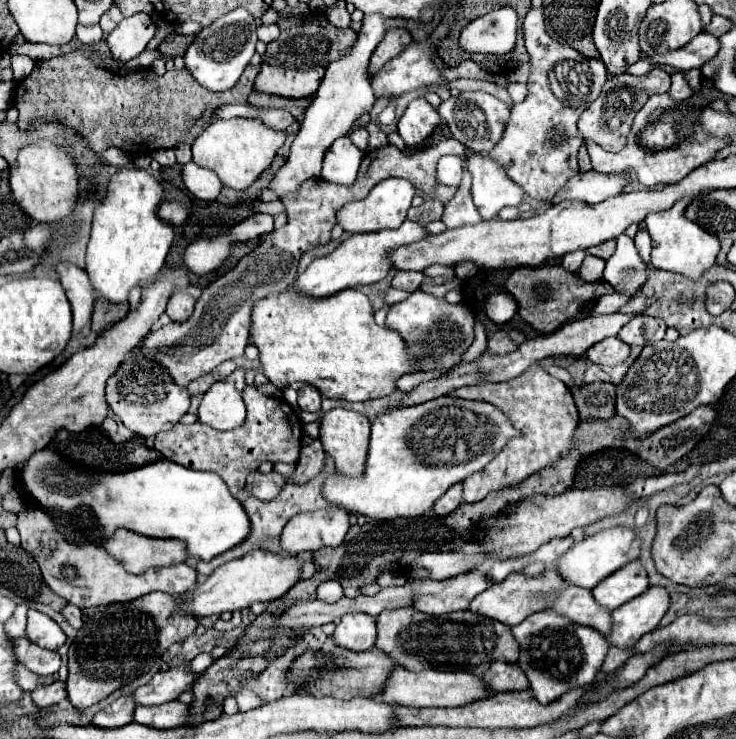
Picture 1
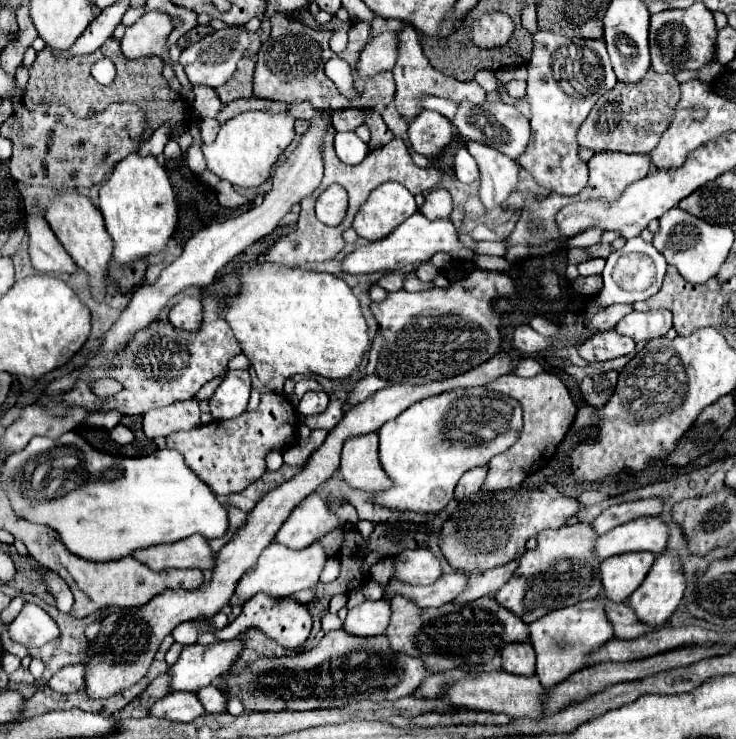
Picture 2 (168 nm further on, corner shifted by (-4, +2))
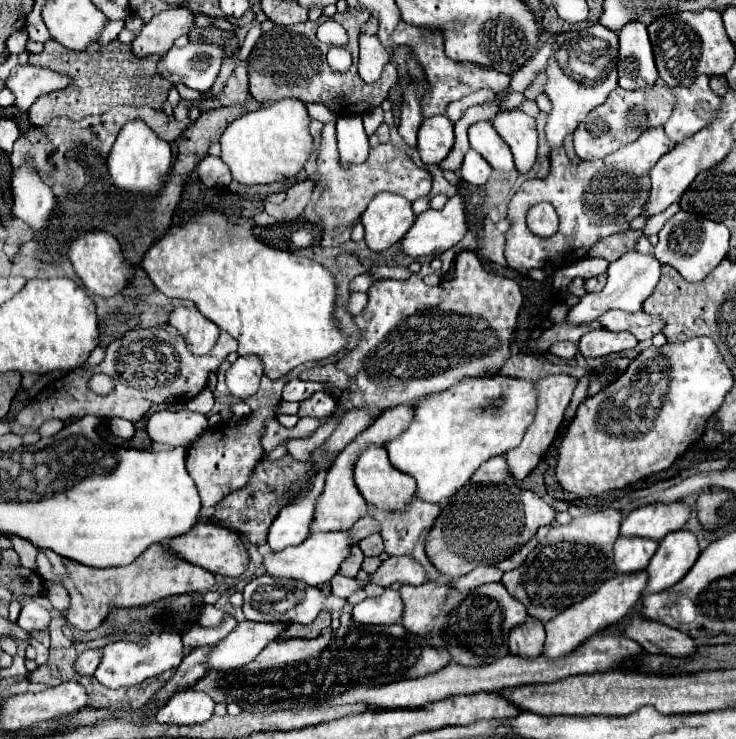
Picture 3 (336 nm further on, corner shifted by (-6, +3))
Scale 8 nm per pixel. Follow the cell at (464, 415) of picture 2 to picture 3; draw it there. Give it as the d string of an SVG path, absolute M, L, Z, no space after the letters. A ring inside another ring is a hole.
M501 374L461 380L443 392L421 398L413 406L411 424L387 442L385 450L397 470L415 478L415 496L439 504L467 484L485 460L519 446L535 410L537 396L529 380L505 378Z

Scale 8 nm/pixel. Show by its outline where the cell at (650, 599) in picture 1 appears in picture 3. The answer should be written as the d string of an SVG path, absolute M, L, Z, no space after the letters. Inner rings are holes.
M677 530L665 536L665 540L659 542L657 554L651 558L647 566L649 580L641 598L673 588L677 582L685 578L685 574L691 570L697 558L699 558L699 546L697 538L691 532Z

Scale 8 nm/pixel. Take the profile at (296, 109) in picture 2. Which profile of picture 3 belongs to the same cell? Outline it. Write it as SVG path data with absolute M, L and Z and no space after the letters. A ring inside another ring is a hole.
M307 104L307 112L313 120L319 120L319 122L329 122L329 120L337 120L337 116L323 104Z

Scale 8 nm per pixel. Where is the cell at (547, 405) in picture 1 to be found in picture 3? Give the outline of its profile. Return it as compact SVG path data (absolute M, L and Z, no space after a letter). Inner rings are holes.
M557 374L557 376L539 378L539 380L535 380L533 384L535 384L535 392L537 392L537 412L535 412L533 424L527 428L523 442L521 442L517 448L513 448L513 450L509 450L509 452L505 454L507 466L509 466L509 474L511 474L515 480L523 480L527 474L531 474L531 470L541 462L543 454L547 452L547 448L549 448L551 442L555 440L557 430L559 430L559 426L563 424L565 410L567 410L567 406L569 406L569 402L571 402L573 390L575 390L575 386L577 386L577 378L565 376L565 374Z

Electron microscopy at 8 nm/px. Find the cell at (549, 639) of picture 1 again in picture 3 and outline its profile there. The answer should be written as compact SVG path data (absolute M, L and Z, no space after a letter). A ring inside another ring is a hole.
M645 572L615 576L615 578L607 580L597 592L593 592L585 600L581 600L581 602L573 604L571 608L559 612L553 620L549 620L549 622L543 624L545 632L547 632L543 656L547 660L563 658L569 652L573 652L577 646L581 646L587 638L591 638L591 636L603 632L605 628L621 622L635 608L635 604L639 602L641 588L645 588Z

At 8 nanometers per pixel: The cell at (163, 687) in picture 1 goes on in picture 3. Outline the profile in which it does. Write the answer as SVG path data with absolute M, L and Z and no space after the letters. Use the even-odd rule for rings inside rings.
M241 622L233 632L223 640L211 646L205 666L207 670L233 670L251 662L269 642L277 638L277 632L283 632L283 624L259 624L259 622Z

